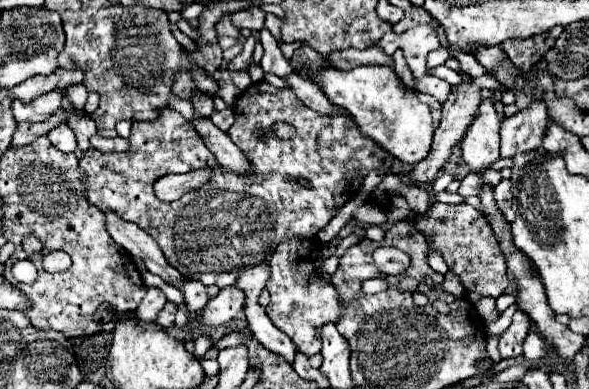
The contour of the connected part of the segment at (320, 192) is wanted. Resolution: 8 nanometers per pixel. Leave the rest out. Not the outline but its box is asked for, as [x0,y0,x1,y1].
[79,80,393,364]

